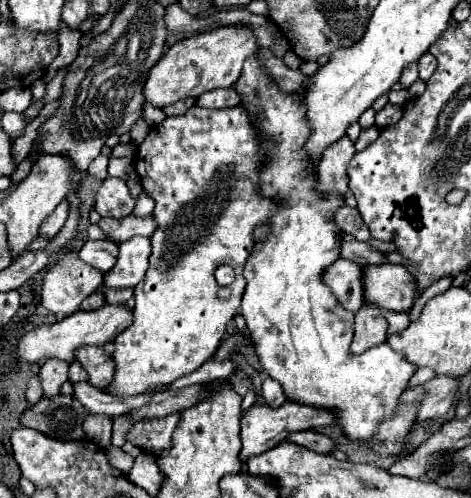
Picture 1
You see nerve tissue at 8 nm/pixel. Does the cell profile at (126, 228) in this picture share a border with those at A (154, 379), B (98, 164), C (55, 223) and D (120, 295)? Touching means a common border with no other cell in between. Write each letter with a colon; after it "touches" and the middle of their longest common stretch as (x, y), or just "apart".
A: touches (155, 225)
B: apart
C: apart
D: apart

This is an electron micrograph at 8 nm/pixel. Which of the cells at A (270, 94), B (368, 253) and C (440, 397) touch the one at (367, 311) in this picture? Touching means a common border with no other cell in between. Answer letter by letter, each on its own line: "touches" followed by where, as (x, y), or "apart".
A: touches (352, 338)
B: apart
C: apart

